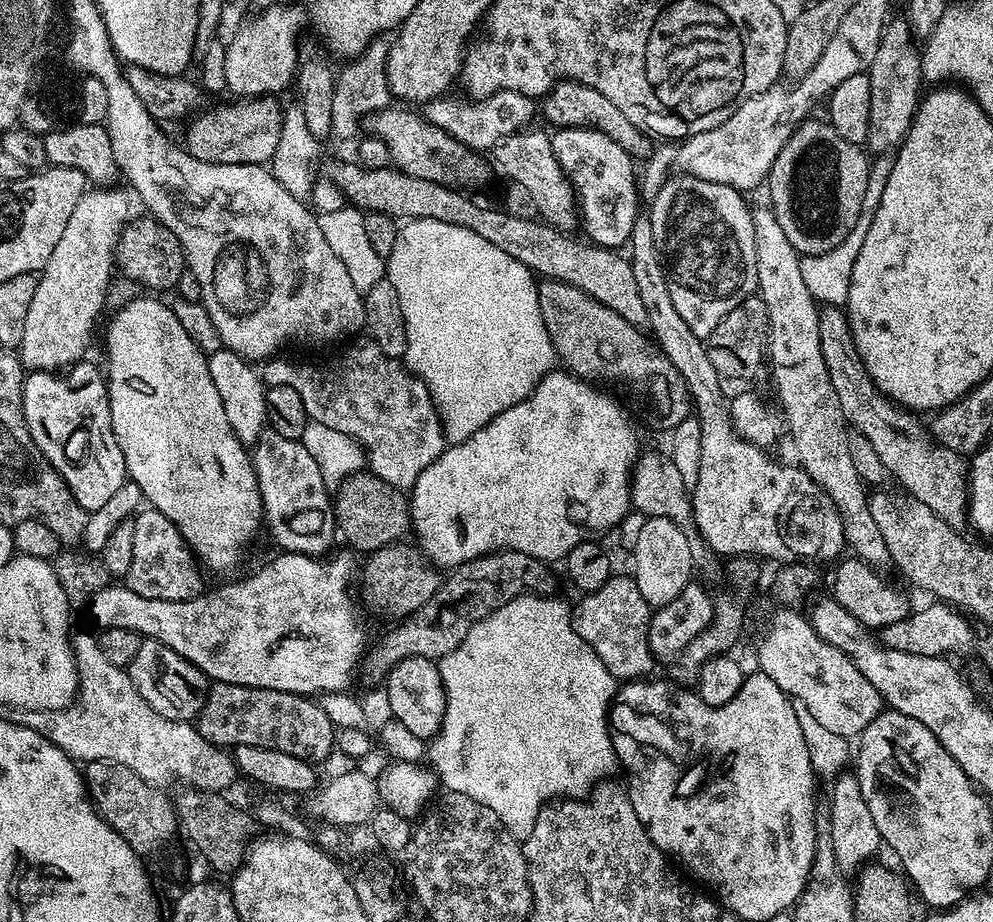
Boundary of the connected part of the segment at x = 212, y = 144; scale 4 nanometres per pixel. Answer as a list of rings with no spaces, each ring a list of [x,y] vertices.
[[[272,94],[240,98],[234,102],[237,104],[220,104],[209,112],[201,111],[191,121],[193,124],[182,139],[183,147],[198,158],[198,162],[214,162],[222,166],[267,165],[274,150],[278,150],[278,138],[284,125],[284,108],[276,100],[279,99]]]

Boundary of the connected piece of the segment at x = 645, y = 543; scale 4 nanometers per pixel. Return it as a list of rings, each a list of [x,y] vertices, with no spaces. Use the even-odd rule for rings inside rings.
[[[647,517],[642,523],[644,524],[639,528],[632,548],[632,577],[649,607],[658,609],[676,600],[686,585],[691,583],[696,561],[687,531],[680,528],[674,520]]]

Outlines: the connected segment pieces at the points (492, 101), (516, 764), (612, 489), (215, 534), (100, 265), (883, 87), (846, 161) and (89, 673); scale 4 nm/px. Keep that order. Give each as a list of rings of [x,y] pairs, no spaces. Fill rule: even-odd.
[[[502,90],[490,94],[481,100],[463,98],[459,100],[453,94],[439,96],[436,100],[429,100],[423,105],[422,115],[434,126],[446,130],[458,142],[462,142],[473,152],[487,153],[506,137],[514,135],[520,129],[526,129],[538,116],[538,104],[531,96],[523,96],[514,90]]]
[[[519,596],[506,606],[494,610],[485,620],[480,620],[466,634],[464,641],[440,661],[440,677],[446,694],[446,710],[440,723],[440,730],[431,741],[432,761],[439,783],[449,792],[461,792],[482,806],[489,807],[497,815],[500,824],[515,840],[523,842],[534,830],[541,807],[557,798],[584,798],[595,789],[601,780],[609,779],[612,771],[617,771],[618,761],[612,745],[612,734],[608,727],[608,710],[612,707],[618,681],[612,677],[610,670],[602,666],[602,658],[578,634],[572,625],[572,608],[552,596]]]
[[[553,370],[543,376],[536,384],[536,388],[522,402],[510,406],[510,410],[502,410],[486,426],[482,426],[470,438],[466,438],[461,444],[452,444],[445,447],[444,453],[412,483],[410,489],[410,528],[416,531],[415,543],[419,551],[433,565],[444,570],[451,570],[458,564],[465,564],[474,558],[484,556],[488,552],[499,552],[511,550],[514,552],[525,552],[527,556],[533,556],[536,560],[553,562],[563,561],[570,554],[574,546],[587,540],[595,541],[603,532],[608,532],[627,512],[630,512],[632,503],[631,483],[633,479],[633,468],[636,467],[638,457],[641,455],[640,436],[632,425],[632,420],[620,409],[620,404],[612,396],[604,392],[595,392],[589,381],[573,375],[567,370]]]
[[[140,294],[115,309],[111,314],[112,321],[108,324],[108,333],[104,336],[104,344],[108,347],[108,368],[106,367],[106,379],[108,381],[108,401],[110,402],[110,418],[112,419],[112,429],[114,438],[118,438],[118,446],[124,455],[127,479],[135,487],[142,490],[145,501],[153,509],[160,511],[178,528],[182,538],[192,548],[197,560],[209,572],[228,572],[244,556],[244,546],[259,528],[262,528],[264,520],[264,507],[262,498],[258,490],[258,478],[252,465],[252,457],[249,449],[230,430],[230,422],[226,422],[226,410],[222,410],[222,398],[218,395],[218,386],[210,378],[208,369],[208,356],[190,342],[190,334],[182,330],[178,323],[178,318],[174,318],[171,307],[167,303],[163,304],[163,299],[153,298],[148,294]]]
[[[96,186],[85,191],[78,206],[74,206],[74,214],[70,214],[70,222],[66,222],[66,230],[62,230],[62,238],[58,238],[58,246],[54,246],[54,254],[50,254],[50,262],[46,262],[43,272],[39,273],[34,299],[30,302],[30,310],[26,310],[26,322],[22,326],[18,349],[18,359],[25,369],[67,370],[85,359],[84,351],[92,340],[92,327],[100,311],[106,308],[108,285],[114,280],[112,268],[114,272],[116,243],[130,219],[129,193],[116,187]]]
[[[892,18],[884,25],[878,54],[874,54],[874,62],[866,73],[870,78],[870,130],[866,141],[869,153],[891,153],[904,143],[904,135],[910,130],[916,108],[922,99],[922,52],[918,44],[916,48],[915,42],[912,25],[907,19]]]
[[[816,119],[805,120],[788,139],[786,146],[782,146],[778,158],[774,158],[774,166],[768,172],[766,181],[768,196],[772,199],[772,213],[778,218],[786,238],[790,238],[790,246],[794,246],[794,250],[801,256],[813,258],[826,254],[826,250],[834,250],[834,246],[838,246],[838,242],[842,242],[850,230],[854,230],[854,222],[858,222],[858,214],[866,198],[870,167],[869,157],[861,145],[846,142],[846,138],[839,136],[831,124]]]
[[[75,633],[72,653],[80,683],[72,705],[53,712],[20,712],[19,723],[42,734],[77,762],[118,762],[134,770],[138,778],[157,786],[177,780],[180,786],[197,788],[199,792],[224,794],[229,791],[232,779],[238,776],[231,751],[202,738],[200,731],[187,720],[162,718],[162,714],[134,690],[134,682],[130,682],[127,671],[106,659],[95,635]]]

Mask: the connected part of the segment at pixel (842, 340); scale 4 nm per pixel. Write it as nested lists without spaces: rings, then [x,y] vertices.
[[[840,306],[820,308],[818,336],[822,338],[822,359],[830,374],[830,386],[838,394],[842,406],[844,423],[849,429],[862,434],[874,445],[876,453],[882,457],[889,477],[901,484],[903,491],[912,499],[922,502],[942,522],[951,528],[964,530],[969,527],[970,507],[970,464],[963,455],[939,442],[927,440],[928,432],[917,413],[900,407],[888,395],[878,390],[870,377],[858,350],[854,346],[852,331],[848,325],[848,314]]]

